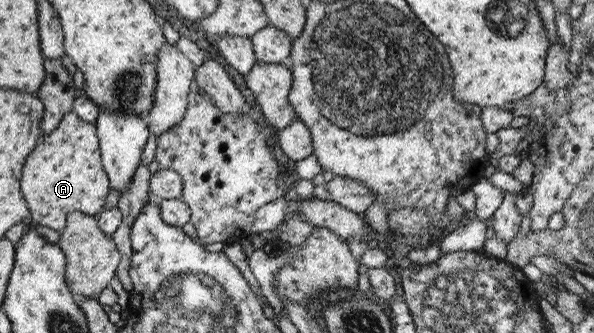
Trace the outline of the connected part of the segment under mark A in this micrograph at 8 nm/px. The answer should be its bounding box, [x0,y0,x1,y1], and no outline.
[20,110,108,231]

